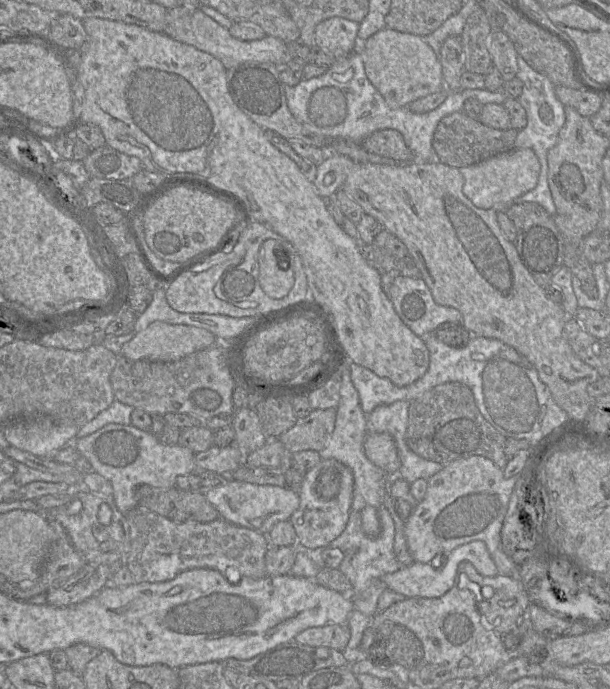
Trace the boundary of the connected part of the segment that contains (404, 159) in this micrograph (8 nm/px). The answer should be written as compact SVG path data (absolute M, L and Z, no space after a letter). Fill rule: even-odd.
M393 129L371 133L361 142L361 147L368 153L392 159L397 163L410 163L413 159L403 136Z

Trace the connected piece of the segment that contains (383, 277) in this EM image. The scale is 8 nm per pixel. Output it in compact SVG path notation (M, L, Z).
M382 229L371 244L361 245L366 263L380 275L381 287L387 294L395 278L422 278L407 247L392 233Z

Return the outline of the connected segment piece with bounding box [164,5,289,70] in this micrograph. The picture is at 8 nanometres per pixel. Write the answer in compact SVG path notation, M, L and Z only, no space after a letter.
M178 6L167 9L166 29L164 32L172 39L191 45L217 58L228 70L244 63L272 63L285 65L289 60L288 44L284 41L265 36L260 40L242 41L233 37L229 30L219 25L199 8Z

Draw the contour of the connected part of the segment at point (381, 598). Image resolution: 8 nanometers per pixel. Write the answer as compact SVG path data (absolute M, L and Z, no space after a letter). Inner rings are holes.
M381 505L377 508L378 518L381 523L381 533L376 538L370 538L362 530L361 511L351 508L349 520L345 530L330 543L330 547L338 548L344 553L344 559L339 565L342 573L351 582L354 593L354 610L350 614L347 624L350 628L350 640L345 651L342 651L350 666L358 658L365 657L361 654L360 644L363 633L370 623L370 619L376 614L388 609L394 603L403 601L406 596L387 589L381 577L398 571L401 568L394 552L395 524L388 509Z

